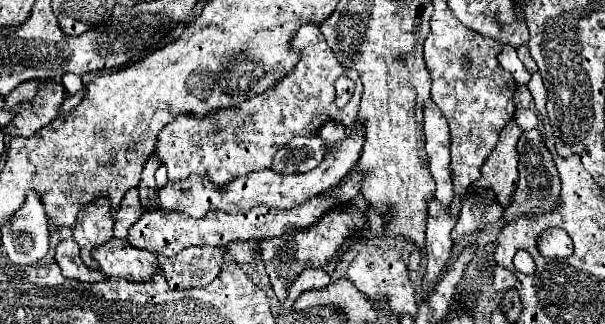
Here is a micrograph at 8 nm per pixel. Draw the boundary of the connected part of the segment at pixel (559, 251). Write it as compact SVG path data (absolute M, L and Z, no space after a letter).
M551 228L551 230L541 234L541 240L537 242L537 248L541 250L543 256L565 258L565 256L571 254L571 238L567 236L567 232L563 232L559 228Z

